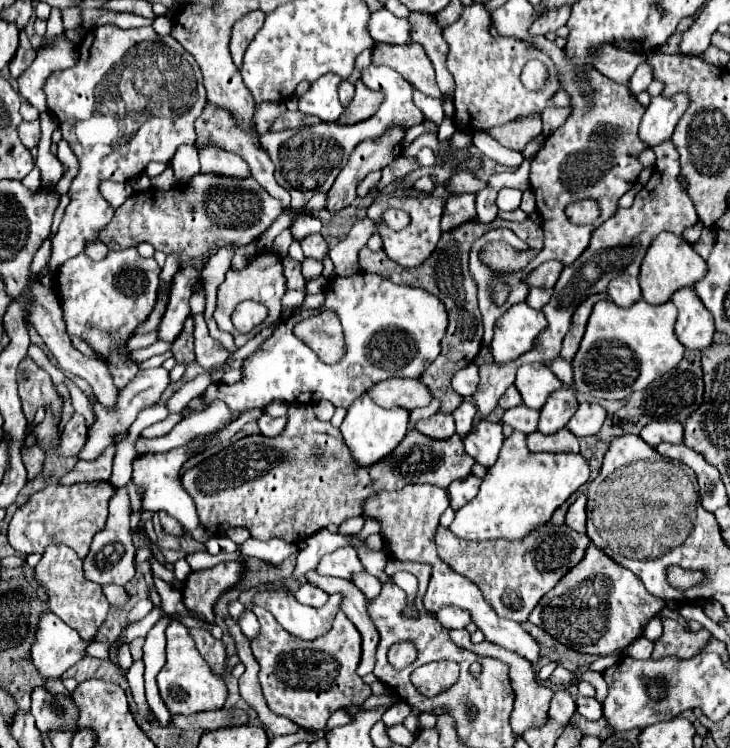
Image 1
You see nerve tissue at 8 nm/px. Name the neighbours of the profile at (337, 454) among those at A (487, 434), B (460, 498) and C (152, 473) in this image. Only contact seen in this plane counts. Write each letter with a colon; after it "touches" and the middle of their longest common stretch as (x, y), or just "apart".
A: touches (466, 452)
B: touches (457, 479)
C: touches (195, 508)

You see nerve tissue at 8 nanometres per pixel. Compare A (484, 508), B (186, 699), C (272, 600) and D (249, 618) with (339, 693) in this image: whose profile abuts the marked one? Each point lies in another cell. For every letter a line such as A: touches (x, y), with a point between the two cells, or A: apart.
A: apart
B: apart
C: touches (291, 633)
D: touches (258, 623)

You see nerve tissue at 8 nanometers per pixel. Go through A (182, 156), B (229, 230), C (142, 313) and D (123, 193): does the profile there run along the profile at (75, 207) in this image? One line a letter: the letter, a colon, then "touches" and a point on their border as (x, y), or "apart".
A: touches (178, 147)
B: touches (107, 224)
C: touches (72, 257)
D: touches (102, 194)

